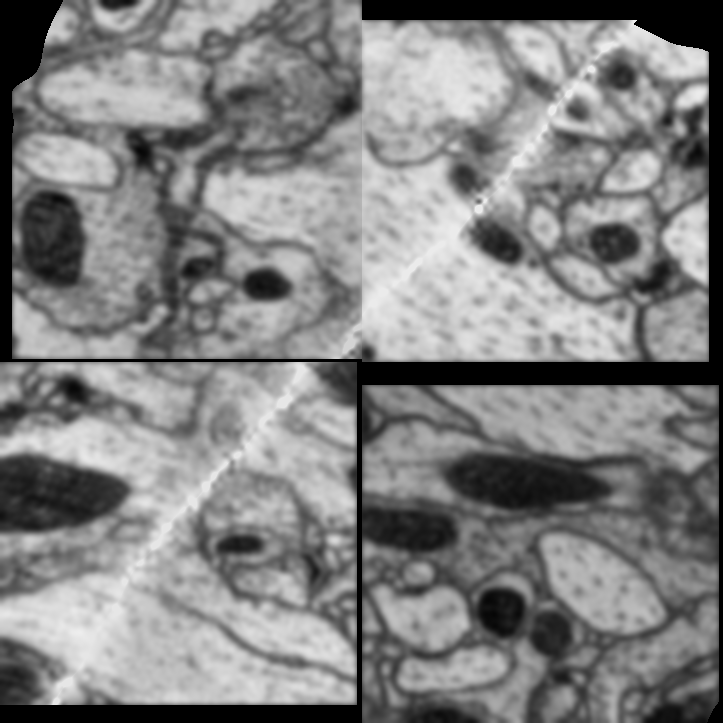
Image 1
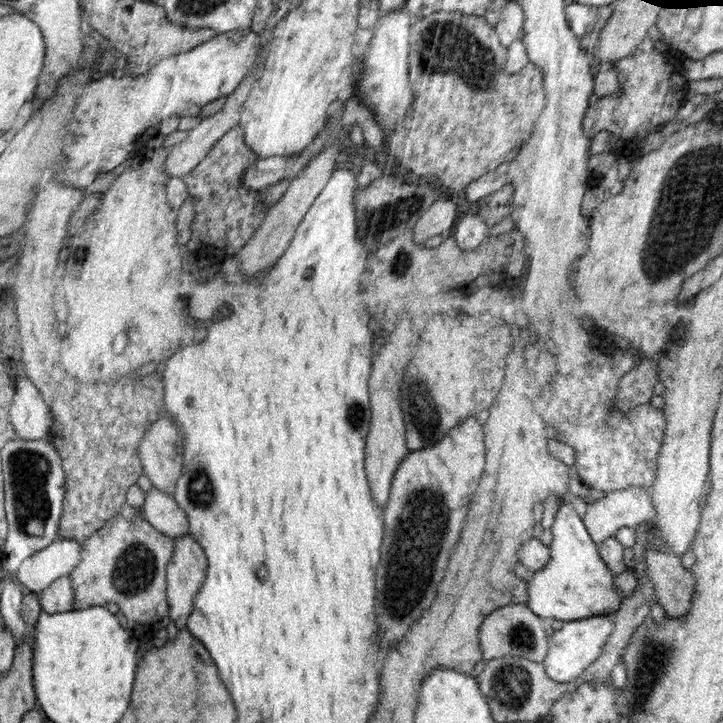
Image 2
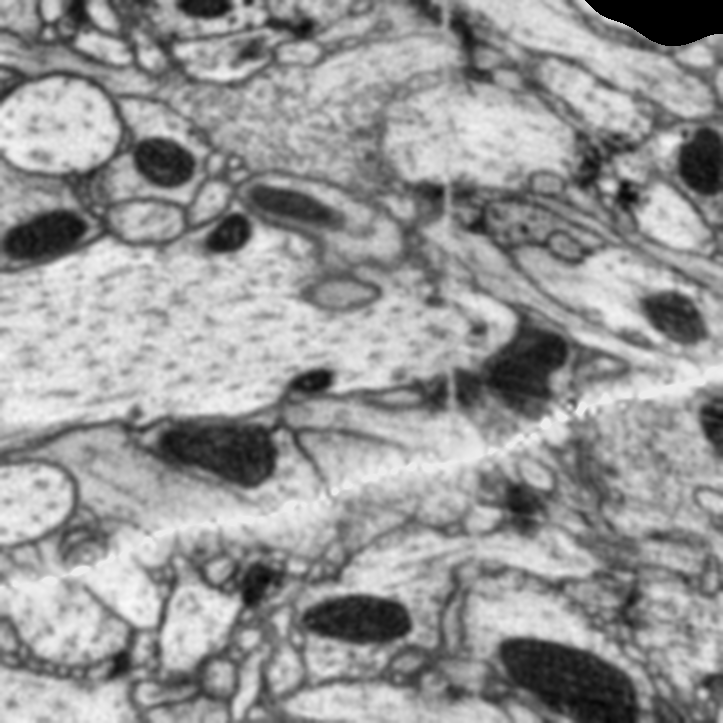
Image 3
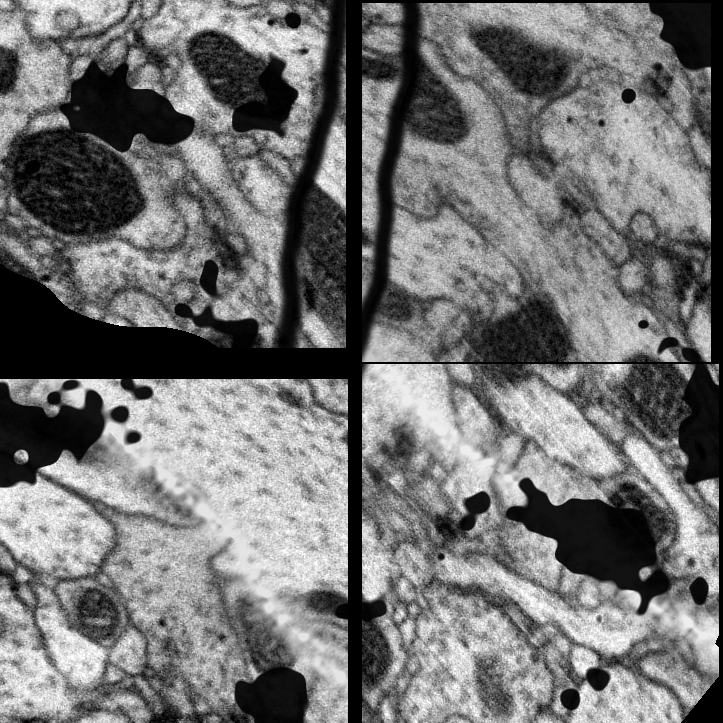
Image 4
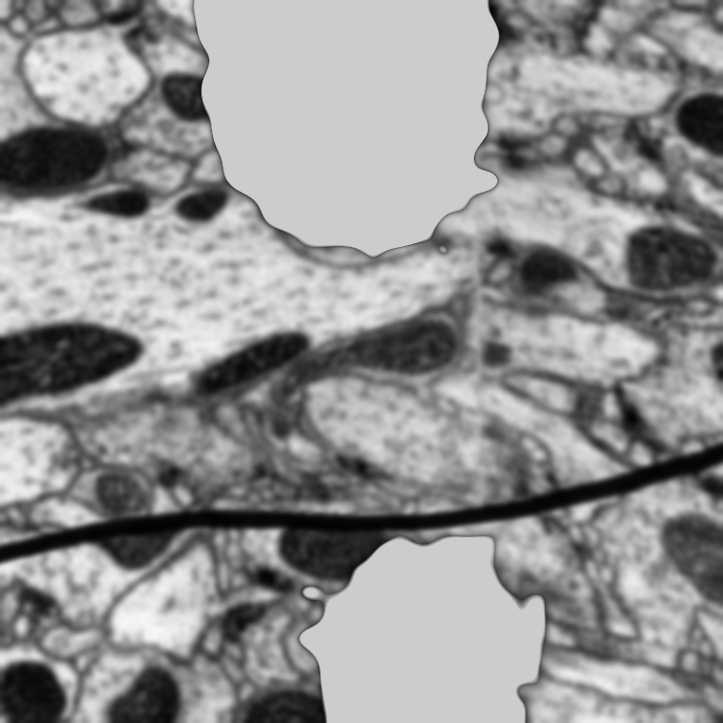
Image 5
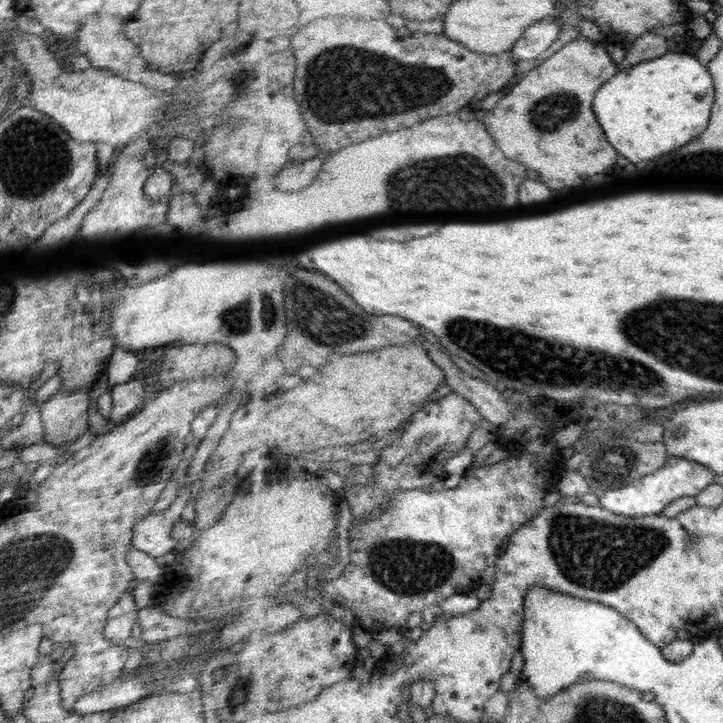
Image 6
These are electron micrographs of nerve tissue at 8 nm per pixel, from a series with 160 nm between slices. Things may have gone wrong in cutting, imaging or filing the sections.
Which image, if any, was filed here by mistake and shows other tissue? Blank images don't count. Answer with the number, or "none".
none

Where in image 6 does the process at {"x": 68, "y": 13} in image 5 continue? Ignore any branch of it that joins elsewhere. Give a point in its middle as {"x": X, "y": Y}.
{"x": 649, "y": 46}

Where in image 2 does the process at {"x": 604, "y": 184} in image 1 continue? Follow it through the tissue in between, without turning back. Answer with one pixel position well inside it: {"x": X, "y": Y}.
{"x": 60, "y": 556}

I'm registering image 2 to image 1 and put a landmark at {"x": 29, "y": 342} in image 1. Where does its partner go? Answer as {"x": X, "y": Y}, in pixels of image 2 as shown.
{"x": 567, "y": 92}

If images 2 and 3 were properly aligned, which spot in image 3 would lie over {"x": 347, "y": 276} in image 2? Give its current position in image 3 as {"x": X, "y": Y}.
{"x": 472, "y": 358}

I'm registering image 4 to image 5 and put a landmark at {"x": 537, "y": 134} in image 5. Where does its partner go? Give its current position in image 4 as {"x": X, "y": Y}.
{"x": 612, "y": 210}

